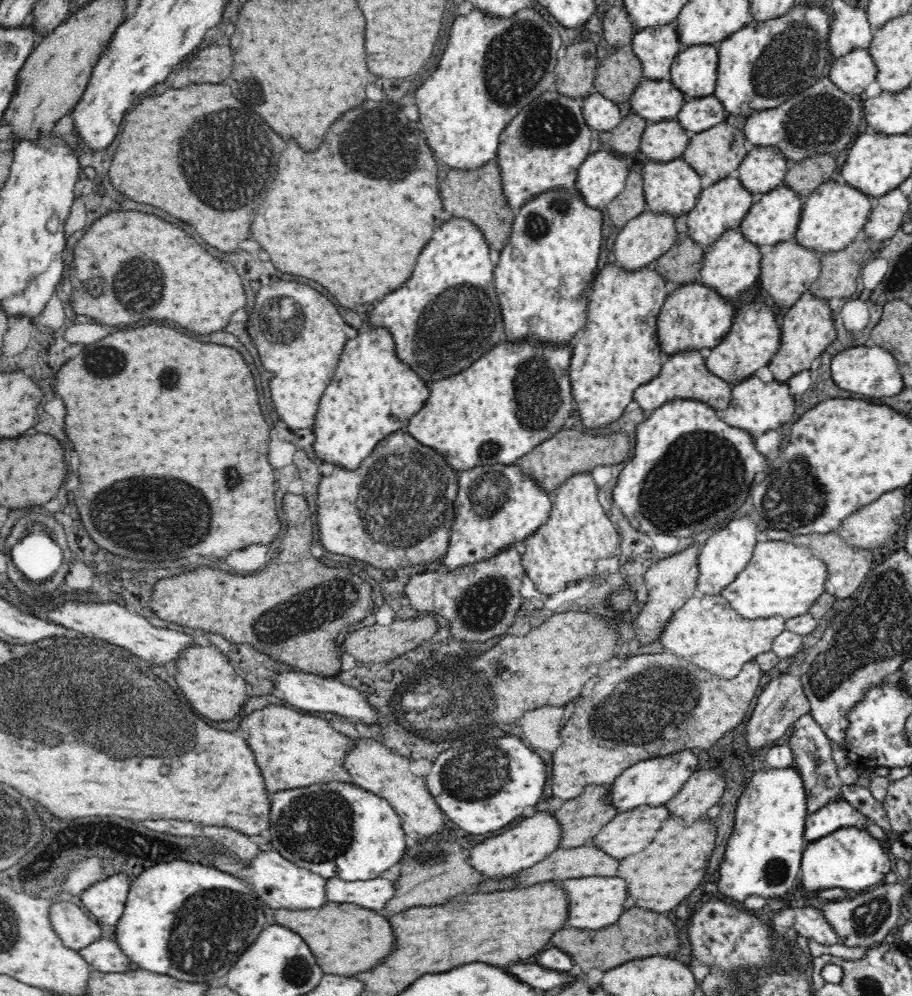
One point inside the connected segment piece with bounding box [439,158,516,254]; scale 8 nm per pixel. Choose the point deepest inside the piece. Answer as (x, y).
(477, 193)

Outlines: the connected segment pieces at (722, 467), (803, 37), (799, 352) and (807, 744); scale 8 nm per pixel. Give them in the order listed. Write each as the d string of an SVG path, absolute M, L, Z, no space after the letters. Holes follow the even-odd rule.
M674 398L648 412L648 418L642 420L637 426L637 441L635 442L633 457L620 471L618 481L613 488L613 502L623 510L625 516L628 517L628 521L638 531L645 534L648 532L655 532L656 534L665 532L676 537L688 537L698 535L706 528L714 529L714 526L718 528L720 524L724 524L726 518L730 518L742 506L742 502L746 500L757 473L766 471L770 462L767 460L767 456L758 450L754 437L745 428L728 424L718 412L713 406L698 398ZM740 466L744 466L744 476L742 476L744 480L732 480L732 478L736 478L736 472L732 476L732 468L736 470Z
M812 2L805 4L792 4L784 14L776 18L760 20L752 17L740 30L732 32L728 38L718 42L720 52L719 68L715 95L722 100L726 111L734 116L748 116L757 111L778 107L788 99L802 94L812 88L818 80L829 77L831 66L836 57L830 47L830 33L833 16L826 14L822 8L814 6Z
M806 288L796 302L792 302L782 312L781 317L781 339L768 364L776 380L784 382L788 376L796 374L802 368L814 369L819 355L825 348L836 340L836 329L834 328L834 318L832 318L832 308L828 303L828 298L816 296L809 288Z
M810 713L802 714L793 722L791 733L787 737L787 744L793 752L795 764L799 766L800 772L805 780L808 792L808 812L824 808L827 804L846 801L842 796L842 779L836 763L833 761L833 746L824 735L824 729L815 721Z

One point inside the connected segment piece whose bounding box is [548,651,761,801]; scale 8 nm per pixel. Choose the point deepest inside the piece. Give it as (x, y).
(678, 704)

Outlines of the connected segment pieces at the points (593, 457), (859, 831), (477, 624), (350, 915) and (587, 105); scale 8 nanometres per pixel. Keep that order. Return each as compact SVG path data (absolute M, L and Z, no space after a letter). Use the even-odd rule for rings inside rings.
M560 428L552 436L540 441L530 452L517 458L522 470L536 479L546 490L555 491L566 478L577 471L592 471L597 465L616 465L627 457L632 441L625 430L608 434L590 434L590 429Z
M840 826L832 834L807 845L801 858L800 876L807 893L832 887L859 892L881 882L892 864L893 857L865 827Z
M514 545L499 549L488 559L413 574L405 591L409 604L421 613L438 613L449 619L451 634L460 639L488 640L502 634L520 613L520 588L527 574Z
M325 901L318 908L274 908L274 920L278 925L300 934L312 950L312 956L322 964L322 972L346 974L362 972L372 968L392 946L392 932L384 918L372 910L364 910L352 904L340 905ZM370 922L370 924L358 924Z
M596 90L592 94L582 97L581 103L584 117L591 128L600 132L610 132L616 124L620 123L618 104L610 98L606 98L600 91Z

